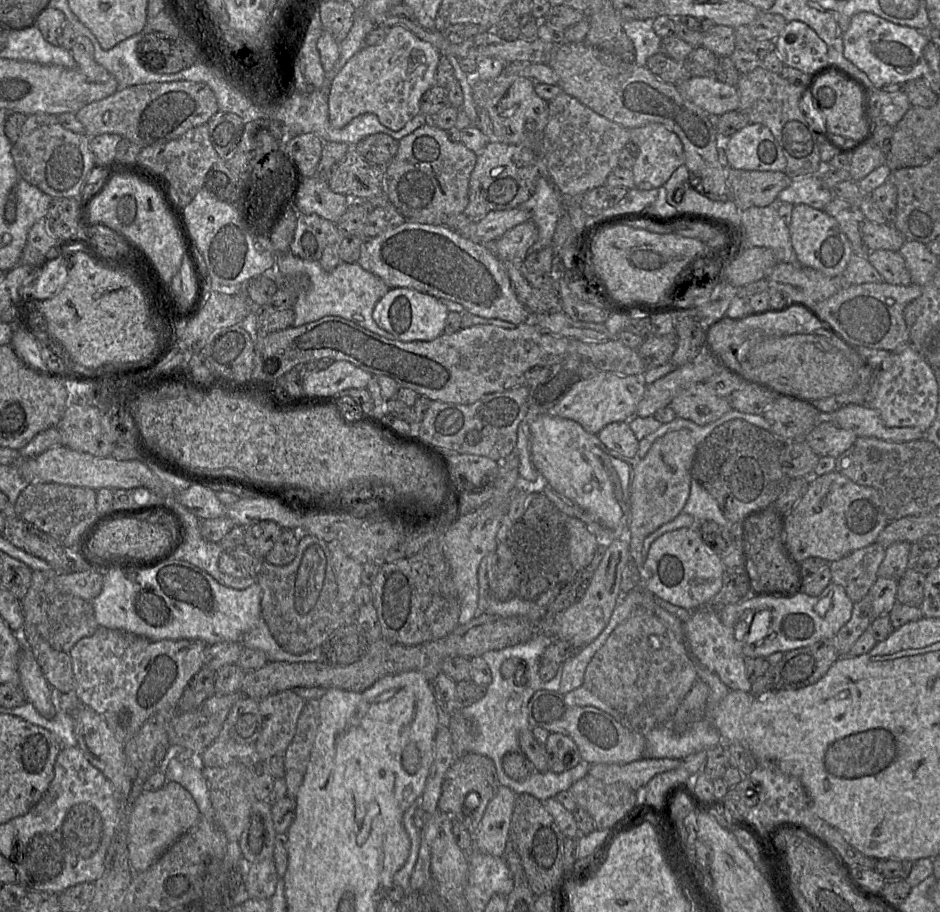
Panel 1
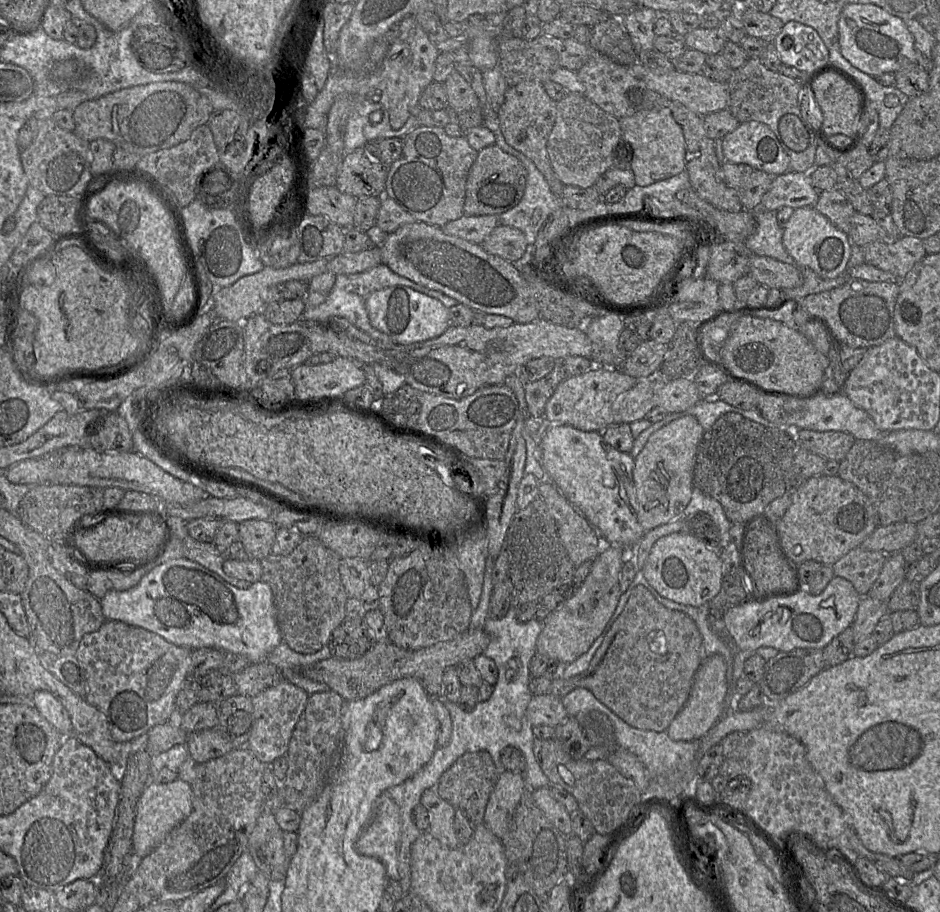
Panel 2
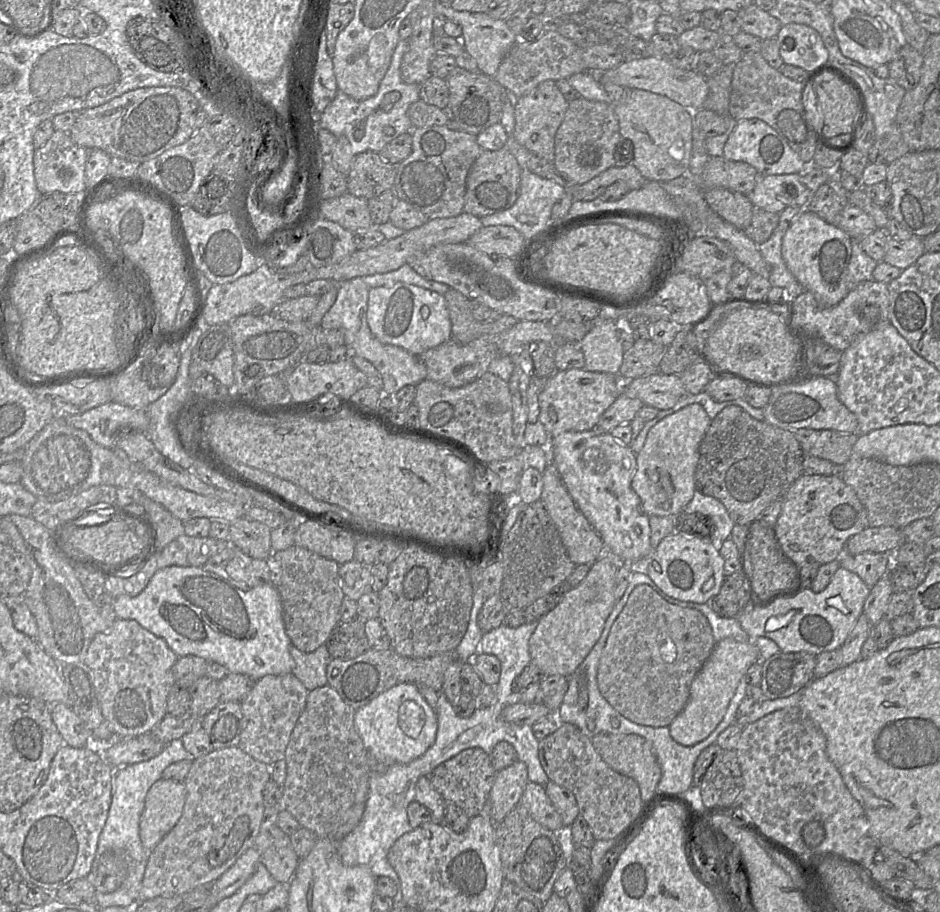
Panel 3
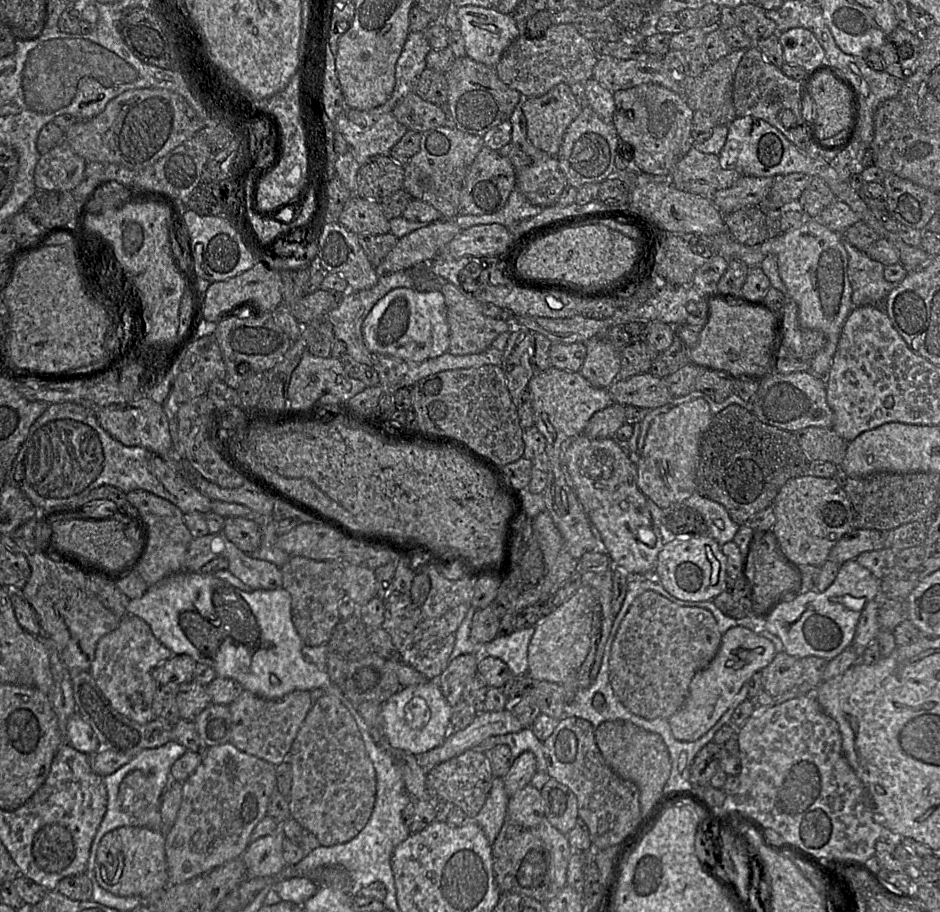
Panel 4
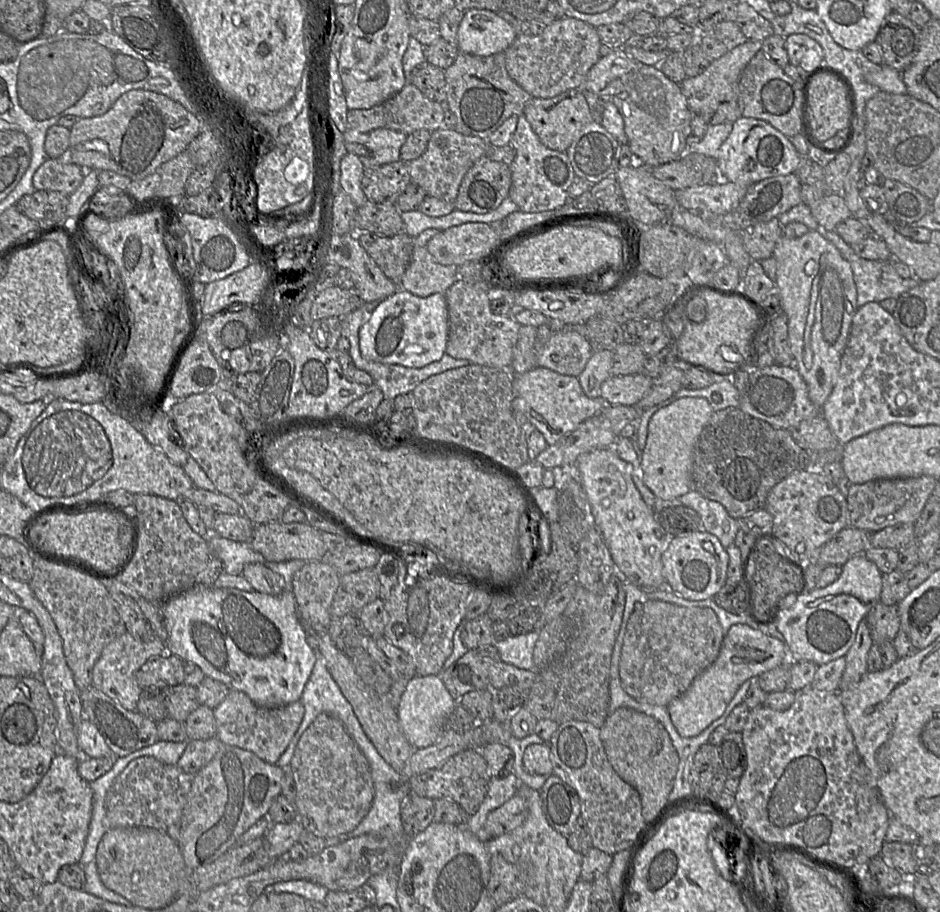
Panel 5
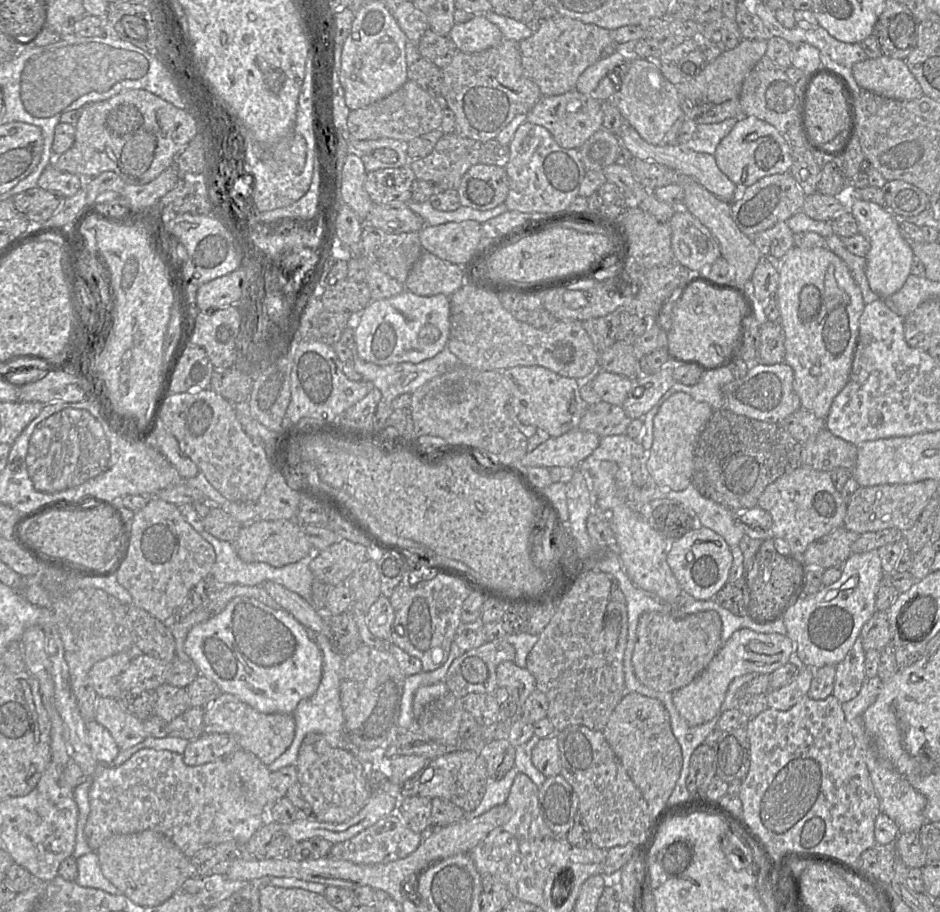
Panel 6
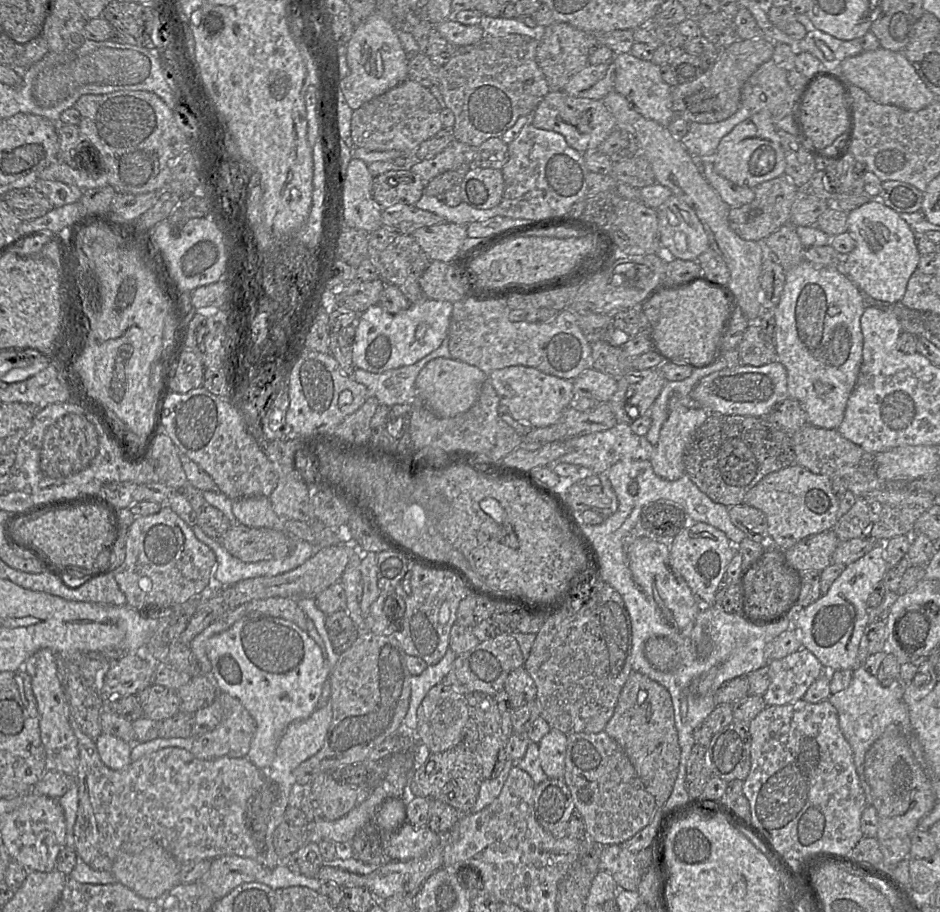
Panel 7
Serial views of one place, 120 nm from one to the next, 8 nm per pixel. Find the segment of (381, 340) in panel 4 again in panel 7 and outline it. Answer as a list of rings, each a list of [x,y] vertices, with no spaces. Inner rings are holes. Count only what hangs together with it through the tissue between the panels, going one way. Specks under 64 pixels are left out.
[[[429,298],[411,303],[407,309],[396,314],[387,312],[379,304],[370,306],[363,313],[359,314],[360,321],[352,344],[354,366],[372,373],[382,373],[390,369],[416,363],[436,350],[448,335],[452,310],[453,303],[446,300],[433,300]]]

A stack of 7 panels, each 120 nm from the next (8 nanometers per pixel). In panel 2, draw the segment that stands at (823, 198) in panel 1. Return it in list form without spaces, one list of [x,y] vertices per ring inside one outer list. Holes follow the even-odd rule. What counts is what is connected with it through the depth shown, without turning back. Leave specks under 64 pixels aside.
[[[787,171],[774,176],[759,209],[777,211],[784,206],[793,209],[814,207],[818,196],[819,192],[812,186],[808,173]]]

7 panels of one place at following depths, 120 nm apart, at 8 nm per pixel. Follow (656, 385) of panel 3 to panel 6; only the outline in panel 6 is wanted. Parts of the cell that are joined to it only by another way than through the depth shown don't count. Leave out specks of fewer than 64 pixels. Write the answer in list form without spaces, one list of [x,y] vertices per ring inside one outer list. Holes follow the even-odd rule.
[[[597,369],[591,377],[591,385],[601,400],[613,405],[622,406],[632,392],[632,379],[627,376]]]

